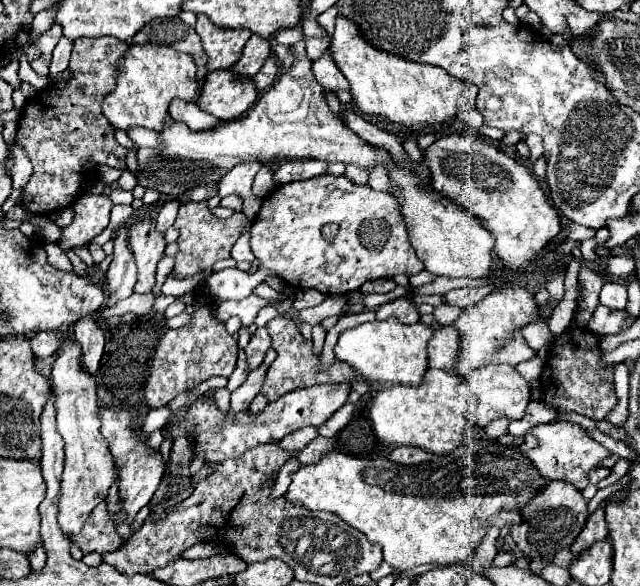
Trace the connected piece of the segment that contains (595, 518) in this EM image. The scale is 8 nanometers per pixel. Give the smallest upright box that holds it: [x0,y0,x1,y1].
[571,492,623,562]

